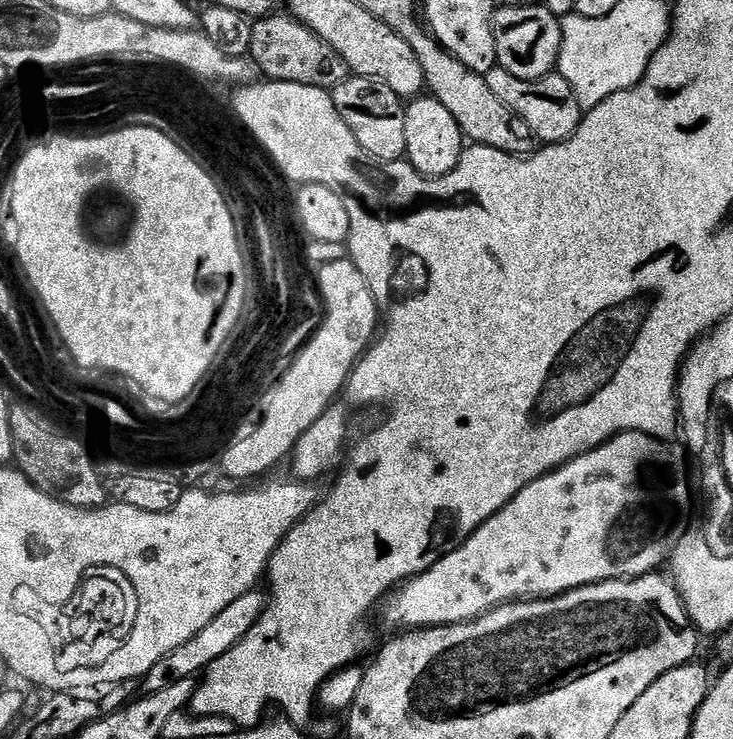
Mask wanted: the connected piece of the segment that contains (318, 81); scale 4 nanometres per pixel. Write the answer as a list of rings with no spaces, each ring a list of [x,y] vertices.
[[[273,14],[257,19],[252,24],[251,50],[257,54],[257,59],[264,63],[264,69],[269,81],[286,81],[302,86],[318,86],[329,90],[336,88],[343,80],[347,80],[350,69],[347,62],[314,30],[310,30],[290,14]]]

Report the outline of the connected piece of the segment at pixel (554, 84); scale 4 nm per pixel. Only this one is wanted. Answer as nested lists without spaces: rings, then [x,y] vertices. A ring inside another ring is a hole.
[[[497,66],[491,68],[484,77],[486,86],[490,86],[491,92],[502,102],[502,106],[506,106],[513,116],[526,122],[537,141],[560,144],[578,130],[582,115],[580,103],[578,98],[574,98],[574,90],[570,90],[570,82],[566,82],[566,78],[559,74],[543,76],[537,80],[523,80],[514,78],[510,70]]]

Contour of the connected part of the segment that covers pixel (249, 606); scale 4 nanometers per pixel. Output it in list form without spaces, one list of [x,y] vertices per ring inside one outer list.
[[[260,590],[242,594],[242,598],[234,598],[234,602],[230,602],[230,606],[226,606],[226,610],[222,610],[222,614],[218,614],[214,618],[214,622],[210,622],[202,630],[198,630],[198,634],[194,634],[194,638],[190,638],[190,642],[182,642],[182,646],[178,646],[178,650],[170,650],[170,654],[166,654],[166,658],[154,662],[150,666],[150,670],[143,673],[143,691],[147,695],[153,696],[161,690],[174,686],[174,682],[191,680],[207,672],[208,667],[215,660],[222,658],[222,654],[226,654],[235,644],[242,642],[242,638],[246,638],[246,634],[250,634],[250,630],[254,630],[258,618],[264,612],[265,603],[265,593],[260,593]]]

